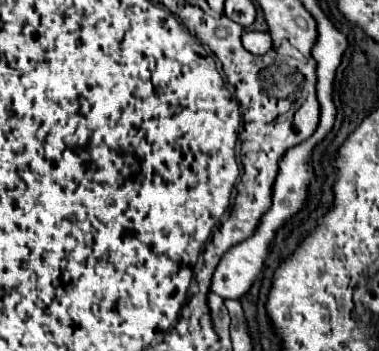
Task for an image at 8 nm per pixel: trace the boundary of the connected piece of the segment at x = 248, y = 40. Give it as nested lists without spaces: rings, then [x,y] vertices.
[[[245,31],[243,37],[243,47],[253,53],[253,55],[265,55],[271,47],[271,39],[269,33],[259,33],[259,31]]]

